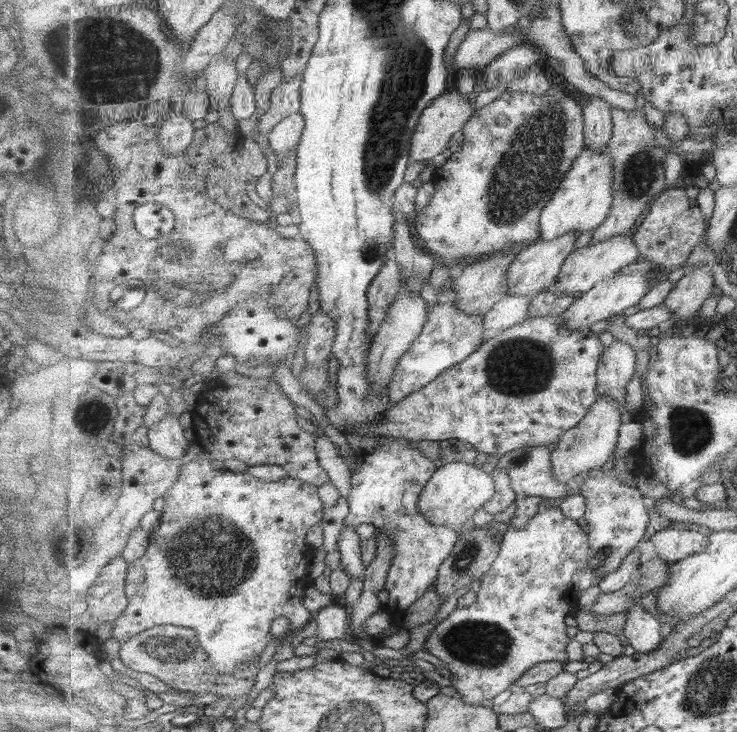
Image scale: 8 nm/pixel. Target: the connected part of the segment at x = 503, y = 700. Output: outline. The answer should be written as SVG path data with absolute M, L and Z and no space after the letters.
M539 683L529 686L511 685L505 692L495 696L492 700L492 708L499 714L517 716L527 712L531 702L537 696L543 696L547 692L547 684Z

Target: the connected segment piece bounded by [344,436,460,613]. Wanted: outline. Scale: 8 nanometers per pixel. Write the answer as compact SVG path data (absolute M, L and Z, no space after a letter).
M376 436L376 440L380 447L363 455L359 469L352 471L353 487L348 498L349 514L344 519L344 526L372 524L375 528L383 528L393 540L395 557L387 577L385 589L388 599L384 605L384 609L392 613L395 610L406 611L433 588L432 584L453 552L460 533L445 525L435 525L419 511L419 498L438 468L431 458L417 448L417 441L383 436Z

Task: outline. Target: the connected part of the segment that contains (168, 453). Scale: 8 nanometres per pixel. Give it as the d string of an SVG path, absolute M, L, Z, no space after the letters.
M165 416L147 430L148 446L163 458L180 459L189 450L186 429L181 426L179 416Z

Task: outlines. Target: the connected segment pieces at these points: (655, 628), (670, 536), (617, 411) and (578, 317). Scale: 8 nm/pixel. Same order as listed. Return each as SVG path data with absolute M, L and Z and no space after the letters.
M643 599L635 600L635 604L627 610L627 613L629 613L629 620L625 624L624 636L628 639L629 645L636 652L643 652L643 654L661 648L663 640L666 640L663 634L665 625L649 610L645 610Z
M675 525L657 531L650 540L662 560L675 564L705 551L710 543L710 535Z
M611 397L597 399L584 420L581 420L578 426L565 432L552 451L555 478L567 484L573 476L589 470L599 471L605 462L609 462L611 454L617 448L617 438L619 438L619 428L622 427L621 418L624 412Z
M652 271L646 274L633 274L633 276L617 275L614 278L608 278L593 286L590 292L582 293L582 296L578 297L573 302L573 305L563 314L563 319L570 330L574 330L574 332L584 330L593 326L595 322L607 321L607 319L621 314L627 308L631 308L631 306L638 306L654 286Z

